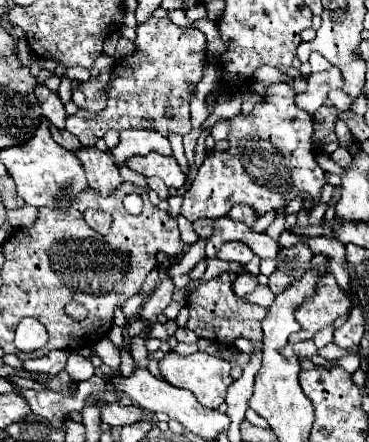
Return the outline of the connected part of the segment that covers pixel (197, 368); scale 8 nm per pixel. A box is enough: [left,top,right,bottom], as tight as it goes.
[158,352,232,410]

